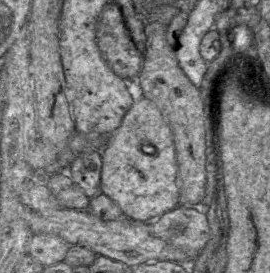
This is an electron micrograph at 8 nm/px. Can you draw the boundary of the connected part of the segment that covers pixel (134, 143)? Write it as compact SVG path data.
M137 98L129 111L125 114L121 125L108 136L108 143L101 151L102 170L101 170L101 192L113 200L122 210L125 217L136 222L154 222L166 212L176 208L179 204L179 189L177 186L178 165L174 148L173 135L168 123L163 118L158 107L147 98Z

